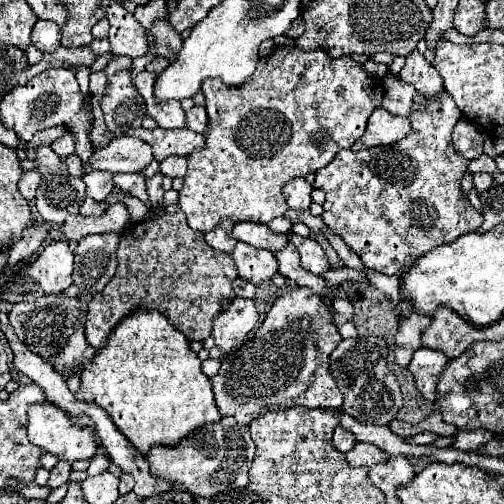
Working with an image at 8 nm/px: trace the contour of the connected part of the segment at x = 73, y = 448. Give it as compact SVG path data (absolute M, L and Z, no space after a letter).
M49 401L37 403L29 407L29 441L33 445L43 447L47 453L57 455L61 461L81 461L81 459L91 459L97 451L96 436L91 427L79 427L71 421L71 415L65 413L63 409L55 407Z

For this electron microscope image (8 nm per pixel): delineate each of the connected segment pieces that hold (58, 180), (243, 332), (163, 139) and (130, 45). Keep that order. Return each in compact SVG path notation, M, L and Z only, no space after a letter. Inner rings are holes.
M41 145L35 149L35 159L37 161L37 169L41 173L41 185L37 187L37 195L35 195L35 207L39 211L39 215L51 223L51 225L63 225L65 217L69 213L79 213L79 205L85 197L85 183L79 177L73 177L67 167L65 161L47 145Z
M233 297L233 301L229 301L229 305L225 305L225 309L221 309L221 313L213 319L211 335L215 337L215 345L223 353L239 349L255 323L257 309L253 299Z
M131 129L125 135L137 137L151 145L153 159L163 161L169 155L181 155L187 157L195 149L203 149L205 137L199 133L193 133L191 129Z
M101 1L101 9L109 19L109 43L111 53L141 57L147 53L147 31L137 23L133 13L125 11L115 1Z

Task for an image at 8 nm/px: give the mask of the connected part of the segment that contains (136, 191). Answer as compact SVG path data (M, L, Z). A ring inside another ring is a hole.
M119 173L115 175L115 185L123 191L129 191L133 197L141 199L143 203L149 201L149 195L145 191L145 177L141 173Z

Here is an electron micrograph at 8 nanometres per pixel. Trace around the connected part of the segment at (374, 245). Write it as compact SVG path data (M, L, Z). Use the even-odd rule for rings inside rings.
M445 91L437 101L425 101L423 111L409 115L411 131L401 141L357 153L343 149L327 167L317 171L313 187L327 193L321 219L361 257L367 269L399 275L417 257L479 229L483 215L467 201L459 185L469 161L451 145L451 133L459 117L461 111ZM435 189L443 189L443 207L429 205L433 199L427 197Z

